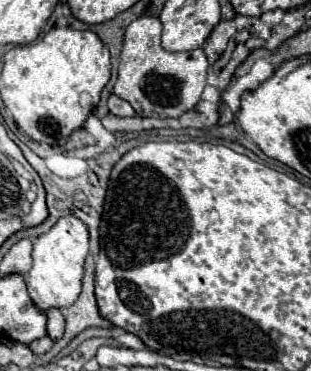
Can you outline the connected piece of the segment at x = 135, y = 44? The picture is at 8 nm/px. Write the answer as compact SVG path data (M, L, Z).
M140 16L126 28L114 94L128 100L138 116L178 118L200 100L206 86L208 60L202 48L190 52L166 52L160 46L160 28L162 22L158 16Z

